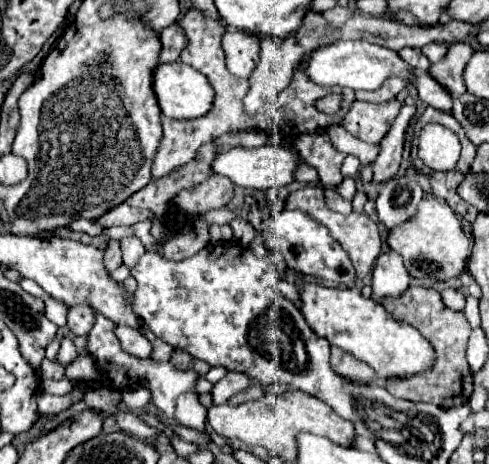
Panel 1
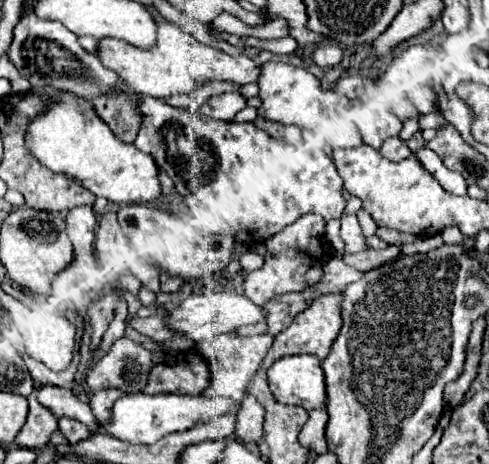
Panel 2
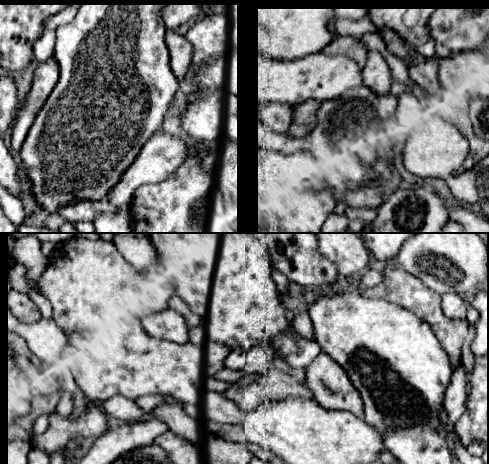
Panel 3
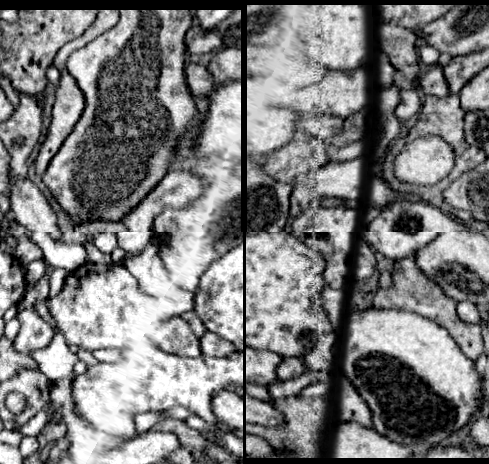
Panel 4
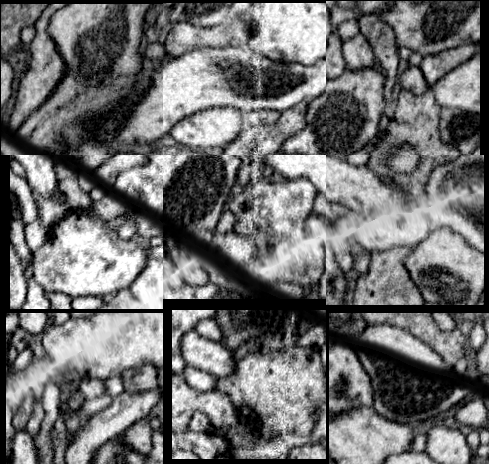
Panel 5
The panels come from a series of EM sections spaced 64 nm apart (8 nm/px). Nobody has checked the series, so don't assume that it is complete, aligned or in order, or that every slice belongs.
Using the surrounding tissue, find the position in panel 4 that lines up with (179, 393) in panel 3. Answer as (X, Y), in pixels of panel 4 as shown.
(184, 410)

